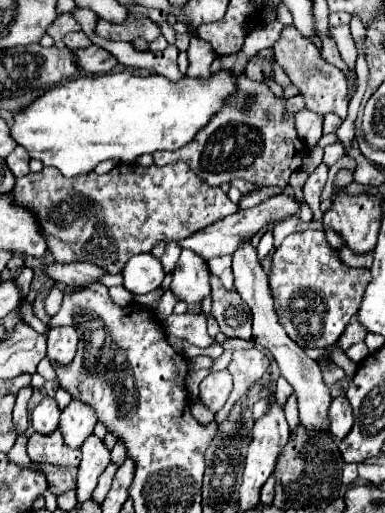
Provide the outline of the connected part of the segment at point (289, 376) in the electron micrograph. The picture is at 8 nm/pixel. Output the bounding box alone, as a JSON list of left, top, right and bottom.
[232,241,332,431]

